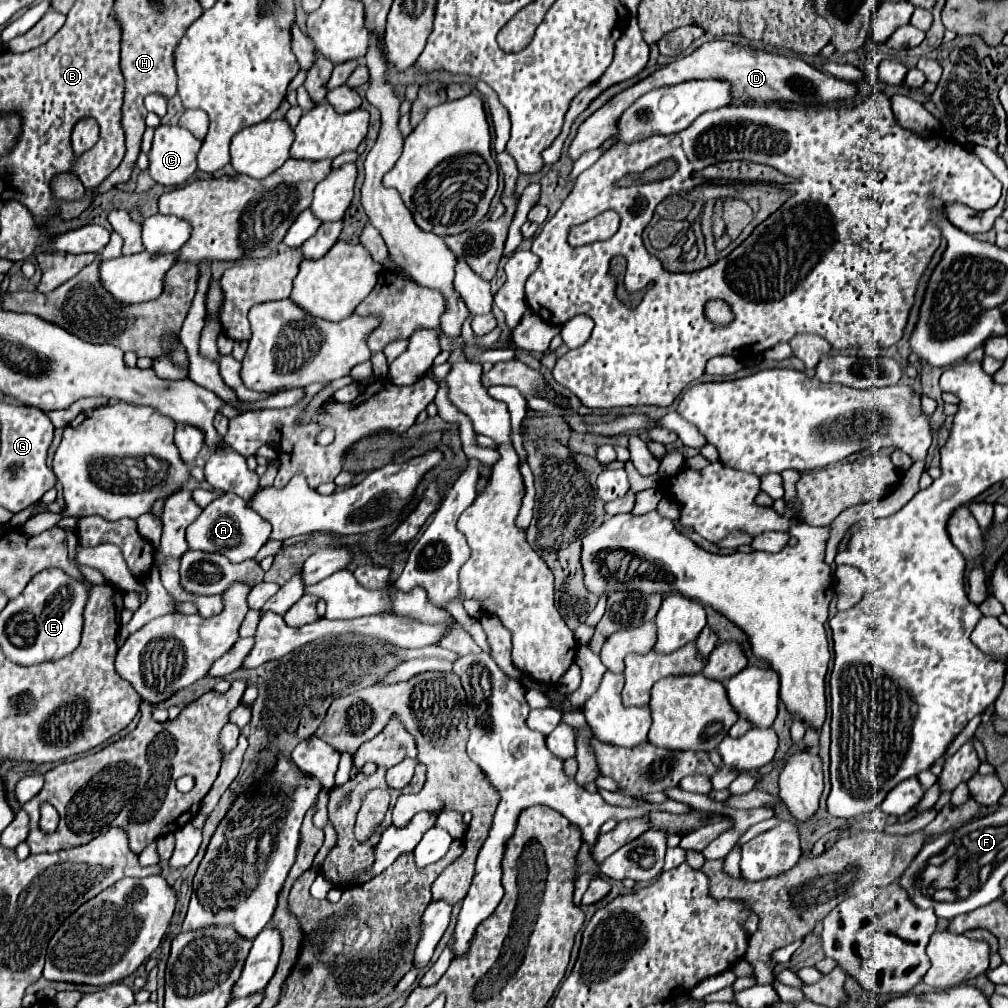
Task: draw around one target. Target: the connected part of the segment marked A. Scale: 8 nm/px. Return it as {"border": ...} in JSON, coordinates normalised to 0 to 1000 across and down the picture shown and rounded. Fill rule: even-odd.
{"border":[[[222,490],[220,494],[208,498],[187,522],[185,536],[188,546],[216,548],[226,552],[230,558],[242,558],[252,554],[254,548],[266,538],[268,526],[268,520],[264,520],[252,506],[246,506],[244,496],[238,496],[234,490]]]}

